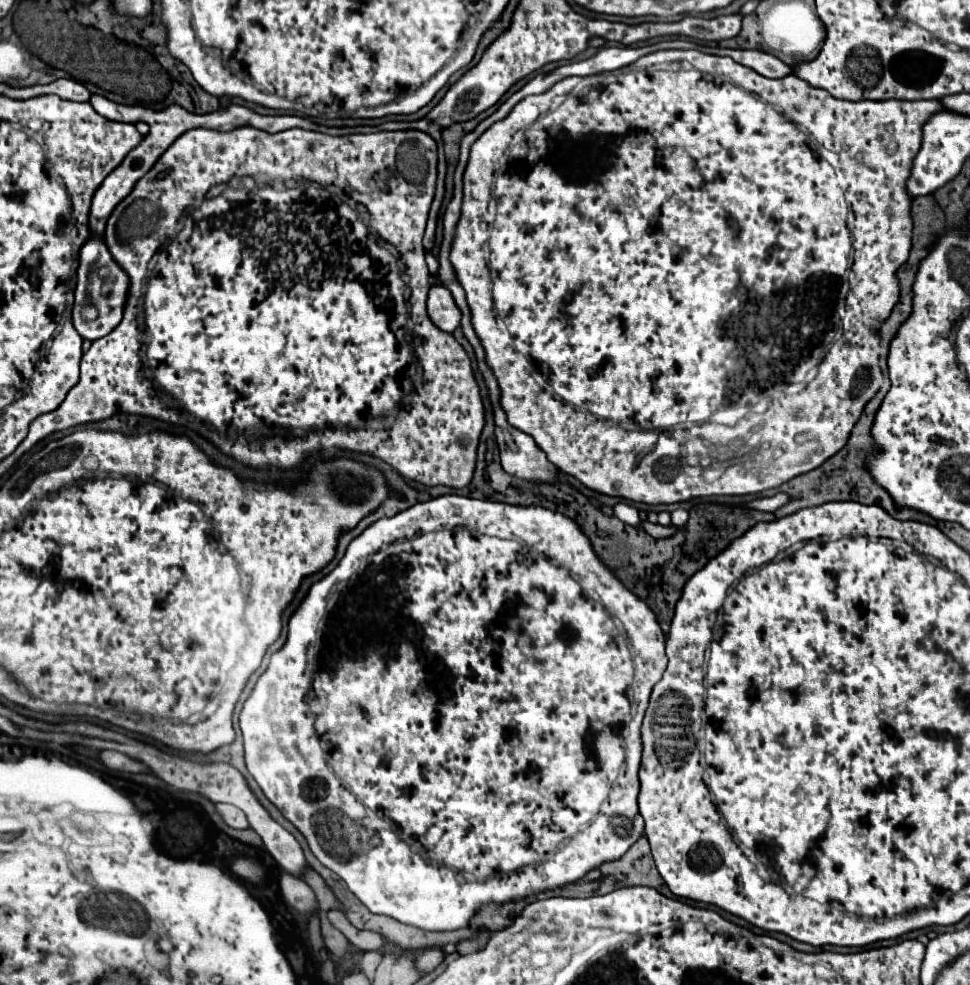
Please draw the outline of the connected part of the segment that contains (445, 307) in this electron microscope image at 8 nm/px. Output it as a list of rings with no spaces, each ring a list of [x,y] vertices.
[[[441,285],[431,287],[429,291],[429,299],[427,299],[427,311],[431,321],[443,329],[443,331],[453,331],[459,321],[461,321],[461,311],[457,309],[457,305],[453,303],[453,295],[449,295],[449,291]]]

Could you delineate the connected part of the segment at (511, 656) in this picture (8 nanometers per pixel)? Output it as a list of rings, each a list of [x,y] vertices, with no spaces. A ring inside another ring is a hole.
[[[463,495],[435,497],[427,501],[427,505],[423,505],[423,515],[429,515],[431,521],[427,521],[427,517],[425,521],[415,521],[415,511],[411,507],[407,513],[399,513],[389,519],[385,517],[373,523],[351,541],[345,557],[331,573],[311,583],[307,595],[301,599],[299,607],[291,615],[286,642],[279,651],[273,653],[267,671],[259,675],[251,695],[243,703],[239,723],[249,773],[255,777],[267,799],[305,835],[315,857],[333,873],[337,873],[361,899],[361,903],[369,907],[369,911],[389,915],[405,925],[413,925],[425,931],[453,931],[469,925],[471,917],[483,905],[505,905],[509,901],[519,901],[529,895],[559,889],[579,881],[583,875],[603,865],[605,861],[615,861],[625,855],[625,851],[629,851],[629,847],[643,835],[643,817],[637,807],[641,723],[652,689],[667,667],[667,657],[665,633],[657,621],[655,611],[643,599],[639,599],[639,595],[635,595],[621,583],[615,569],[597,559],[589,537],[567,515],[543,507],[521,507],[497,501],[481,501]],[[413,527],[419,527],[417,531],[425,531],[425,535],[395,535],[395,531],[413,533]],[[325,807],[337,807],[353,817],[357,823],[355,833],[347,837],[345,833],[337,835],[337,831],[317,829],[313,815]],[[366,807],[375,811],[375,815],[385,821],[389,829],[363,827],[361,819],[365,817],[363,808]]]

